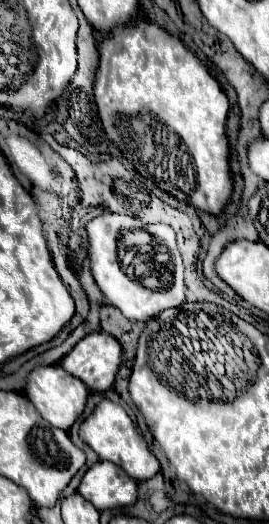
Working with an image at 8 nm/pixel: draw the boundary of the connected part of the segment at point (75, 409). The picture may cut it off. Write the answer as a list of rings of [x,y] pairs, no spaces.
[[[47,365],[47,367],[39,367],[33,369],[27,377],[27,389],[25,395],[27,399],[35,405],[35,409],[39,411],[39,415],[49,421],[53,427],[57,429],[69,429],[75,419],[83,413],[85,409],[85,399],[87,399],[87,387],[83,385],[83,381],[79,381],[77,377],[69,375],[65,369],[61,369],[59,365]]]

